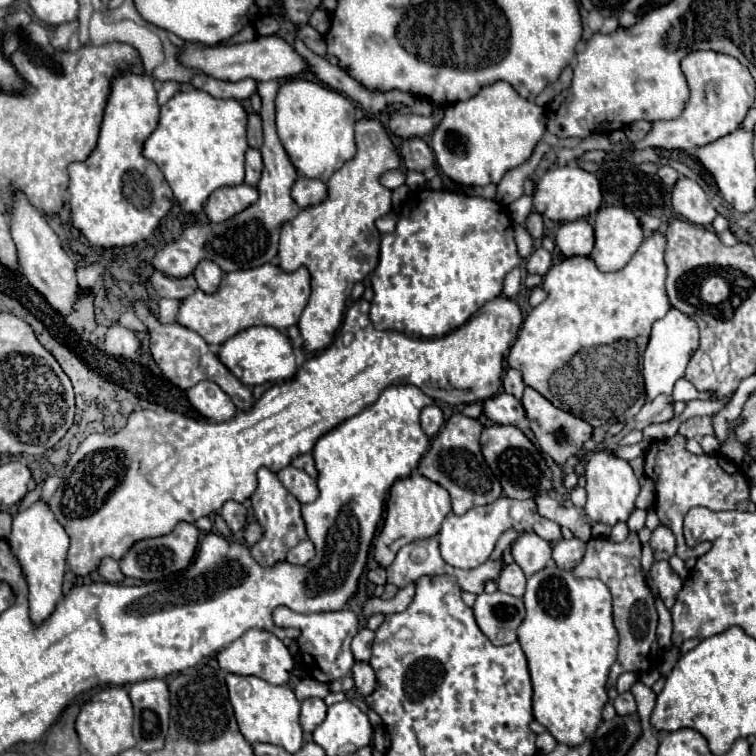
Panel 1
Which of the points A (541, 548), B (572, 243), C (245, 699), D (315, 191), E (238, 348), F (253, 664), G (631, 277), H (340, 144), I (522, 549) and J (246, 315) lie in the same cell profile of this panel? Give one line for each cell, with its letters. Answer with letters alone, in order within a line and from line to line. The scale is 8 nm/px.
A I
B
C
D
E
F
G
H
J

